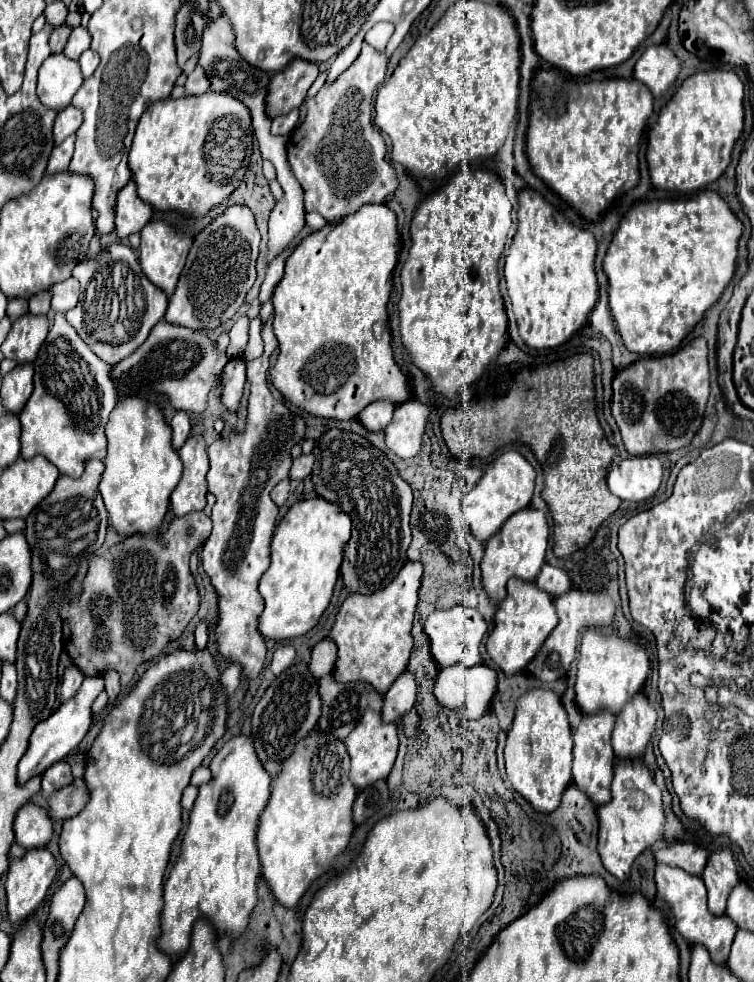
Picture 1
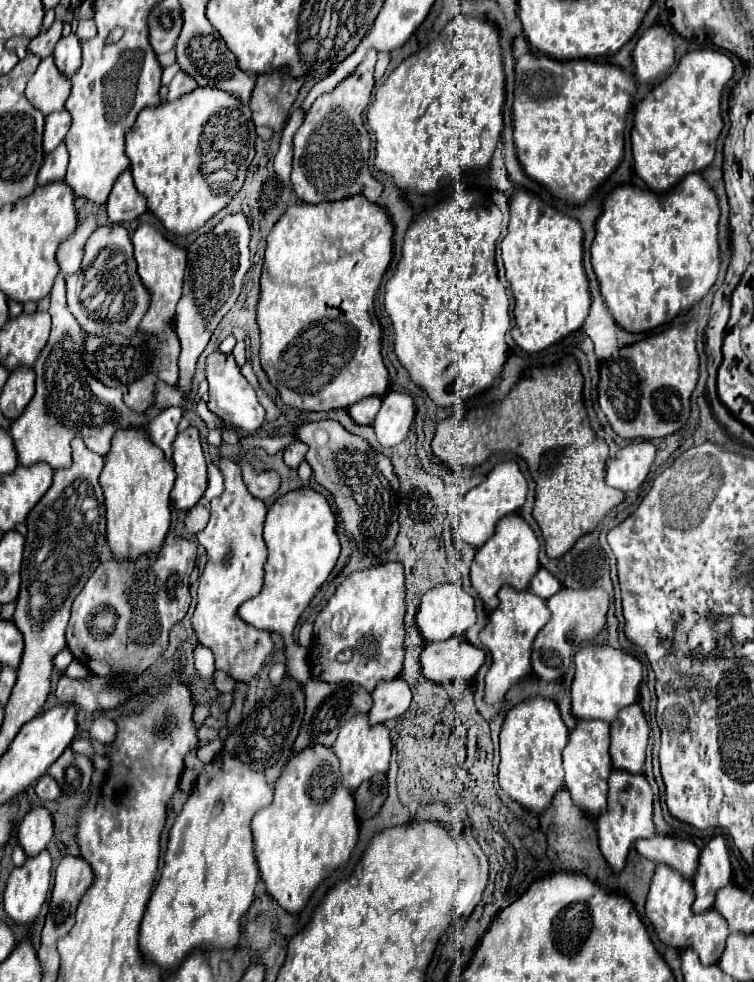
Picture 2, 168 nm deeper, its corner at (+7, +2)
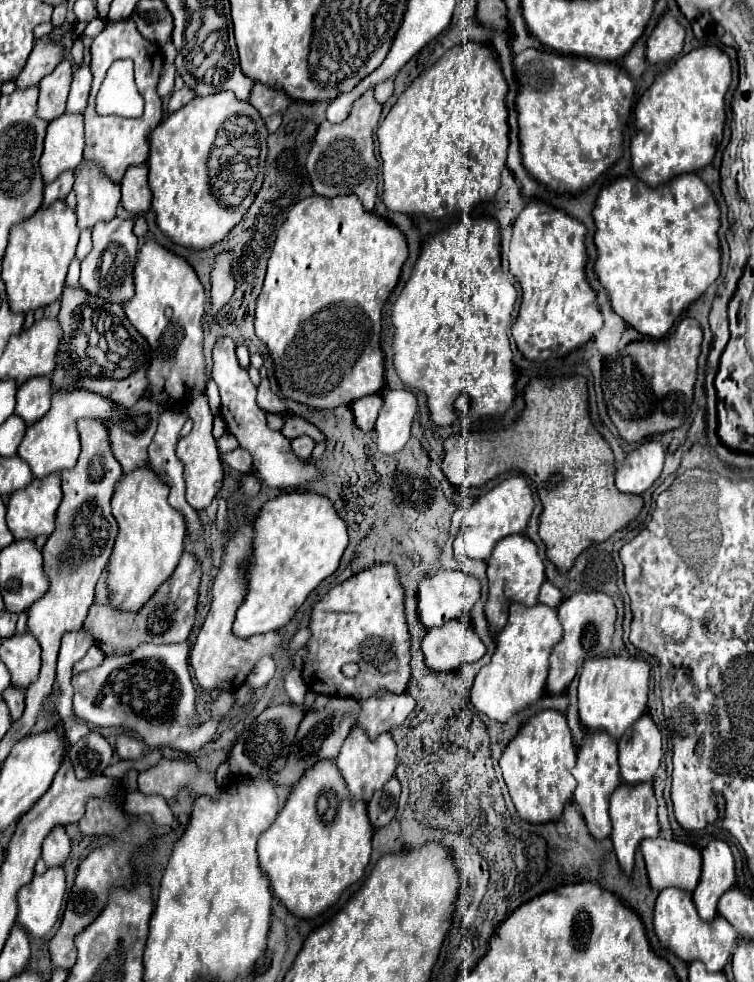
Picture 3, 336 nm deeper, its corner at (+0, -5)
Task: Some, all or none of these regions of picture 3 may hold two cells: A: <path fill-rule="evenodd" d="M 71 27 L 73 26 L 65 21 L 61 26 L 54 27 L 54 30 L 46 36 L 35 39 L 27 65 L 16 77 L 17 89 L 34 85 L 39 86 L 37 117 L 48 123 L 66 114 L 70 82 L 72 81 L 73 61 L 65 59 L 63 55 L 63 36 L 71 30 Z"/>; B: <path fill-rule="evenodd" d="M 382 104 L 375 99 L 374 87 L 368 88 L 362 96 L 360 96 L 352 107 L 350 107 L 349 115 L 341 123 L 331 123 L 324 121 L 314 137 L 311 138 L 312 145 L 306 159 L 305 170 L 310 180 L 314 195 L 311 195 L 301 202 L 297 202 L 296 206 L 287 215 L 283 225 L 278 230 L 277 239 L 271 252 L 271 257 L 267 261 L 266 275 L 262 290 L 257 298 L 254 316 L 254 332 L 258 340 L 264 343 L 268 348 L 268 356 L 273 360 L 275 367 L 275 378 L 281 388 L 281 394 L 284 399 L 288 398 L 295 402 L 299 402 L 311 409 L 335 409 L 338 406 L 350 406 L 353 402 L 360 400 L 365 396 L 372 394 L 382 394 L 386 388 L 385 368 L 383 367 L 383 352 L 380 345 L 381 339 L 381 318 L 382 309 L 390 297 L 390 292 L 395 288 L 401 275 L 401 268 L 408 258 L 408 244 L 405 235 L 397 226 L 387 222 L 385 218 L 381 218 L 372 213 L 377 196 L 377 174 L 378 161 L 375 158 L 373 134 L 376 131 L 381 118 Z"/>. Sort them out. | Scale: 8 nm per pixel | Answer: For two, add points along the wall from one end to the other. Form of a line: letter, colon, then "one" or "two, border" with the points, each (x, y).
A: two, border (64, 59), (47, 73), (38, 82), (38, 85)
B: two, border (314, 195), (334, 197), (353, 193), (362, 205), (371, 211)

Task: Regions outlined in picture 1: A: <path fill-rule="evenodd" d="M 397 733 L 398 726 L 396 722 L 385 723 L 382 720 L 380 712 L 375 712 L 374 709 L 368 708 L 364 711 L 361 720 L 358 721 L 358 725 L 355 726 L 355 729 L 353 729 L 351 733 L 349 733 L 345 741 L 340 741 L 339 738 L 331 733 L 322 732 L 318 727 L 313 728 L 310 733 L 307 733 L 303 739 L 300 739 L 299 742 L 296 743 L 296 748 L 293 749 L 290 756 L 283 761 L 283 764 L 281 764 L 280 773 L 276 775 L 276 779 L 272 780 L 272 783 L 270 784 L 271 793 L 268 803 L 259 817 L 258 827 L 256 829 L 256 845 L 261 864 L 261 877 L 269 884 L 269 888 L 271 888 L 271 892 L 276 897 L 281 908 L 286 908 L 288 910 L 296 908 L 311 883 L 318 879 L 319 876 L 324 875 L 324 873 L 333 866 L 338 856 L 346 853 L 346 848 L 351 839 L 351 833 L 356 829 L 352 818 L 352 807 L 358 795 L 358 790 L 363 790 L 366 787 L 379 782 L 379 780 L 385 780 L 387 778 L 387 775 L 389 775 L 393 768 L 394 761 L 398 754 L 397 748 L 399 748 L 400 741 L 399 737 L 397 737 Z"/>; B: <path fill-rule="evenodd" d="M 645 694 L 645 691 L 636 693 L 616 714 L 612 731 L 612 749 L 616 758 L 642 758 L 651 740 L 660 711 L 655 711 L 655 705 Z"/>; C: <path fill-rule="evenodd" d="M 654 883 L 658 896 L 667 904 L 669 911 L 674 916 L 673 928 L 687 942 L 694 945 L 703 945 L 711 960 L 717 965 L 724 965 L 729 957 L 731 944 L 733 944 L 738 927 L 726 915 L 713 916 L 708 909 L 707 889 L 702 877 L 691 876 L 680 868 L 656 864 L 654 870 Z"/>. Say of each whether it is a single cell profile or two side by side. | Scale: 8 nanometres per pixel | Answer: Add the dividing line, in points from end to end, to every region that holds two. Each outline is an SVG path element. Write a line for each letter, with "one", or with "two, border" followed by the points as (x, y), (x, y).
A: two, border (344, 741), (349, 757), (350, 781), (358, 789)
B: one
C: one

